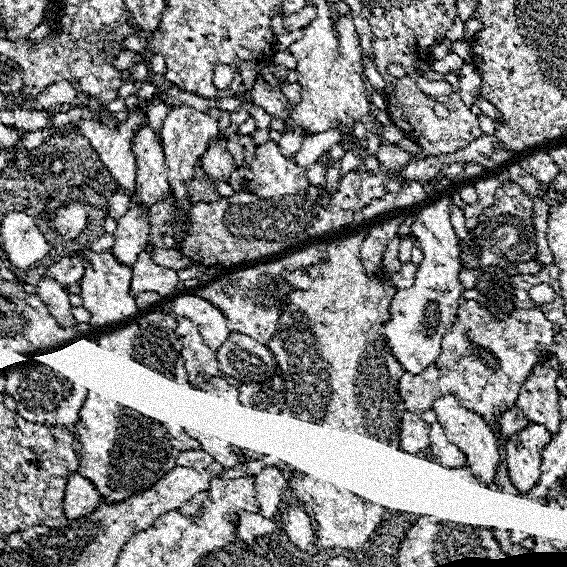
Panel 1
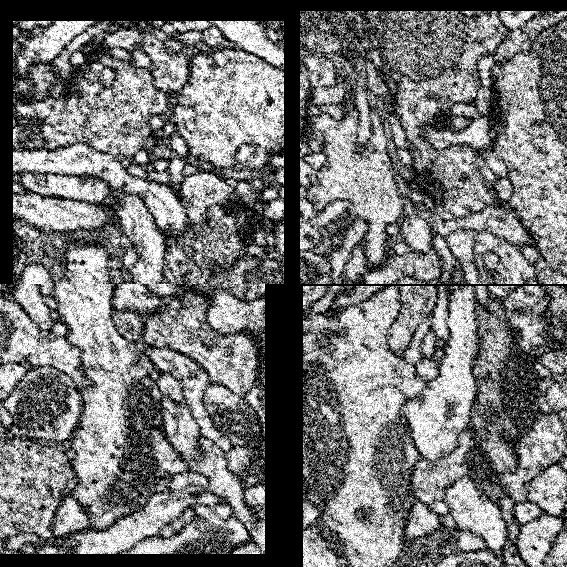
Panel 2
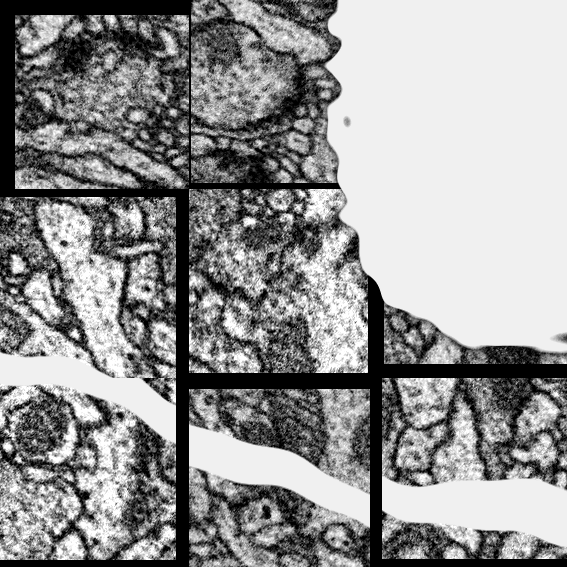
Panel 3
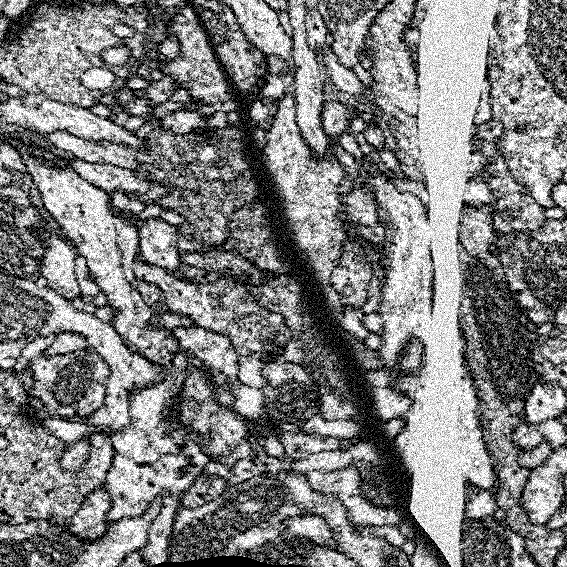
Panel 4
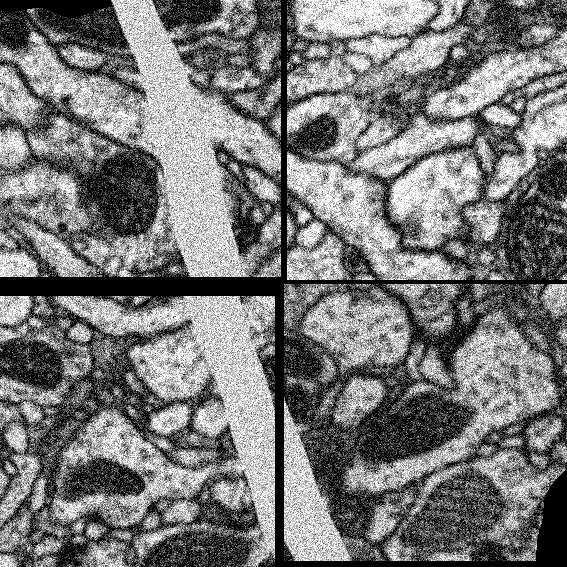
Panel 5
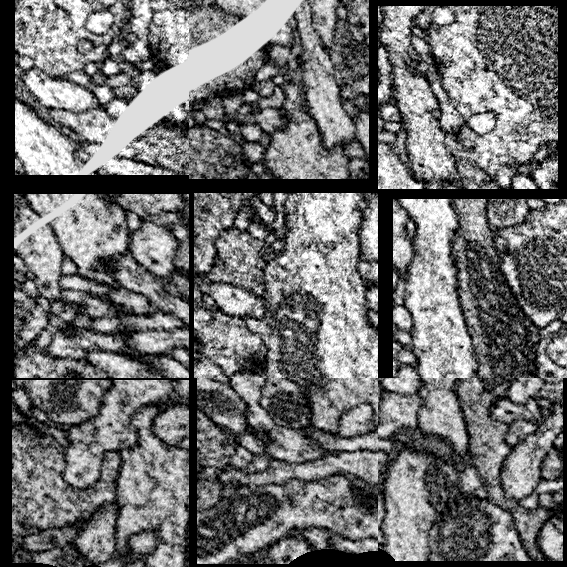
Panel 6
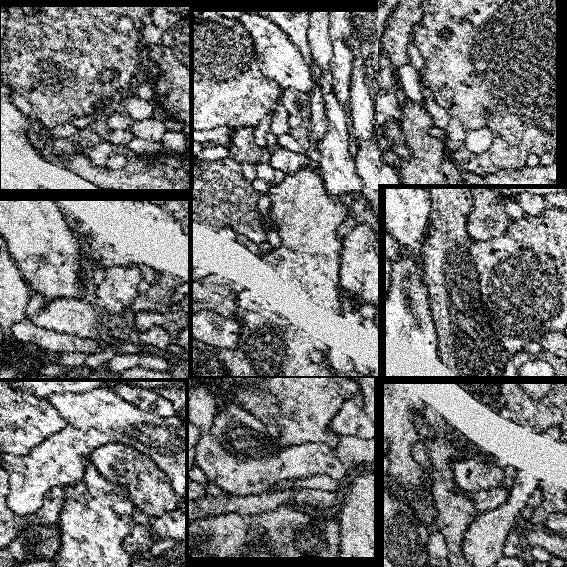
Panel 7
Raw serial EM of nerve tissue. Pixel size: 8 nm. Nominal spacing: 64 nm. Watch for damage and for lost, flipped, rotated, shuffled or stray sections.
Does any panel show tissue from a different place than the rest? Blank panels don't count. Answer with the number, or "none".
5

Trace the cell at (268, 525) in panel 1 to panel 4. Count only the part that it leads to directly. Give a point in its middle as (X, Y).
(311, 528)

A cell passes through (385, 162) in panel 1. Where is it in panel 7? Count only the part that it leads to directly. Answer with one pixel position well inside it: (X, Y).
(363, 273)

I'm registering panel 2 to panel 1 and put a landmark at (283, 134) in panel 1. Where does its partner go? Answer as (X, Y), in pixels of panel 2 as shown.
(304, 196)

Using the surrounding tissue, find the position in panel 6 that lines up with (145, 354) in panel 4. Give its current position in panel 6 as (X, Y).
(142, 369)

